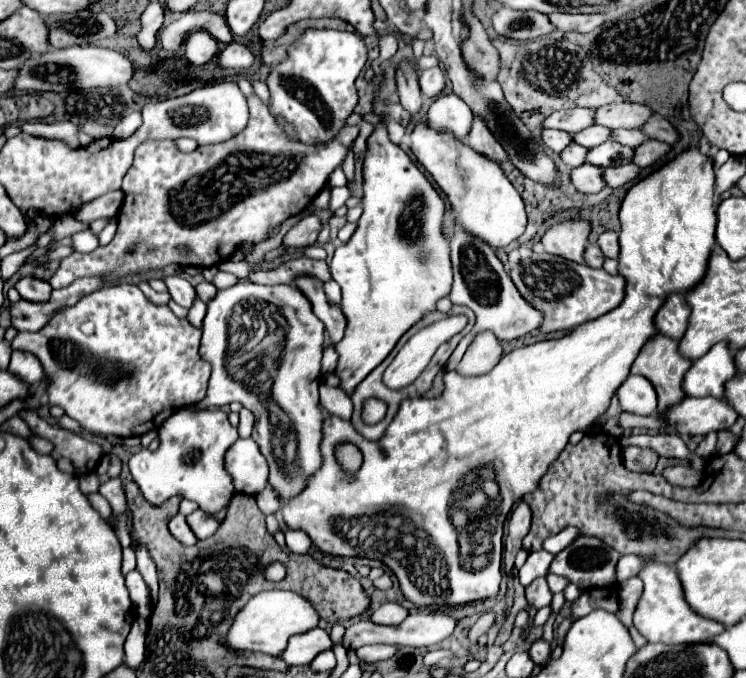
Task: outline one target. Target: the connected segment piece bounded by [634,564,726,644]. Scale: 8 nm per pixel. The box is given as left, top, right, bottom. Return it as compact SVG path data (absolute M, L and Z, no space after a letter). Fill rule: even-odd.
M648 564L640 578L644 580L644 594L638 602L638 608L634 612L634 626L646 636L648 642L664 642L664 644L702 644L706 640L712 640L712 636L718 636L724 632L724 624L704 618L696 614L688 602L684 600L684 590L678 578L678 572L674 566L666 564Z

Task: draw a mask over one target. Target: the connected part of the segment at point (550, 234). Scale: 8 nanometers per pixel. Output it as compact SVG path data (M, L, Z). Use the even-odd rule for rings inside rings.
M568 220L548 228L548 232L542 236L542 246L550 254L562 256L572 262L582 262L588 234L590 224L586 220Z

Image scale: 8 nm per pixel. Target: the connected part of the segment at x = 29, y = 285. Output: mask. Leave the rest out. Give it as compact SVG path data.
M32 276L20 278L16 282L16 290L20 292L20 296L24 300L32 300L32 302L46 302L50 298L50 292L52 292L52 288L46 280L38 280Z

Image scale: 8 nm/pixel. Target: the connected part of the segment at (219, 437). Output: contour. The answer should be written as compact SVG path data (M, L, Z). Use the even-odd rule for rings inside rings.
M178 410L160 426L158 432L158 450L140 450L130 458L130 472L144 498L152 506L160 506L172 496L182 496L198 502L198 506L208 514L226 508L234 496L234 486L224 468L224 454L238 440L238 432L228 422L228 414L222 410Z

